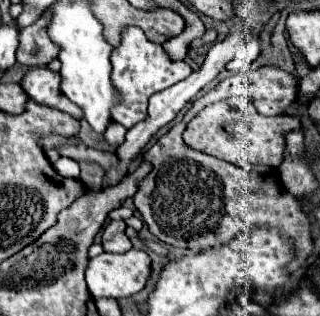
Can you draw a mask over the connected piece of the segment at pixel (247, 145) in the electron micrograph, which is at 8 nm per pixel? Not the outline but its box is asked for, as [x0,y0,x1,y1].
[183,97,301,171]

